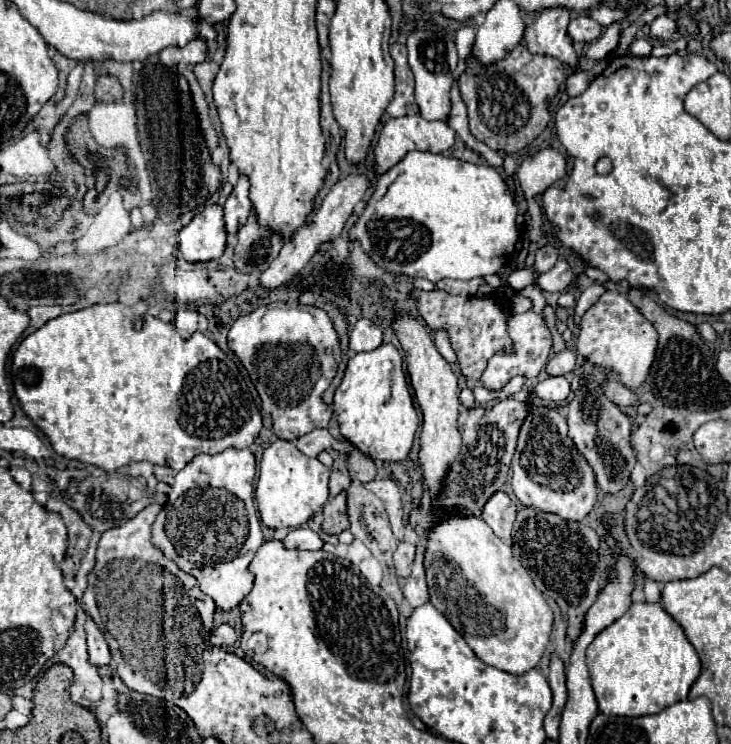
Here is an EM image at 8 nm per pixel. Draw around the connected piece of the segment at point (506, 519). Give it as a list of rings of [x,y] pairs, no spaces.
[[[495,491],[489,501],[483,505],[481,519],[491,525],[491,529],[499,537],[511,537],[511,527],[515,521],[517,505],[511,501],[511,497],[503,491]]]

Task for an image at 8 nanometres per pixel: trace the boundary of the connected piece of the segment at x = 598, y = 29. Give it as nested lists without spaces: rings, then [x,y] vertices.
[[[579,15],[575,17],[569,27],[567,27],[567,35],[573,39],[573,41],[579,41],[579,43],[591,43],[595,41],[599,35],[603,33],[603,27],[593,21],[589,15]]]

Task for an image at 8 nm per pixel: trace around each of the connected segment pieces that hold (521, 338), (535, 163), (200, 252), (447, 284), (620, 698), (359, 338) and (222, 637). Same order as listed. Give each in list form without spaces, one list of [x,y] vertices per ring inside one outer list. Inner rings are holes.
[[[527,311],[527,313],[511,317],[511,321],[509,321],[509,335],[511,335],[513,345],[515,345],[515,355],[505,355],[505,357],[495,355],[495,357],[491,357],[487,369],[483,371],[483,377],[481,377],[481,383],[487,389],[491,389],[491,391],[499,391],[515,375],[525,375],[527,379],[537,377],[543,371],[543,367],[545,367],[549,351],[551,351],[551,345],[553,345],[551,333],[549,333],[547,325],[533,311]]]
[[[541,149],[533,155],[529,155],[517,169],[517,179],[521,185],[521,191],[525,199],[533,199],[535,195],[543,193],[547,187],[551,187],[555,181],[559,181],[567,173],[567,161],[565,157],[553,149]]]
[[[207,205],[195,219],[179,231],[179,251],[185,261],[215,261],[225,251],[227,233],[223,229],[223,209]]]
[[[441,279],[437,283],[437,289],[443,289],[451,295],[463,295],[463,291],[475,291],[481,283],[485,283],[483,279],[471,279],[471,281],[459,281],[459,279]]]
[[[631,603],[629,609],[609,627],[605,627],[587,647],[587,667],[599,703],[599,711],[605,715],[625,717],[653,715],[667,709],[667,705],[685,699],[691,685],[701,673],[699,655],[695,653],[683,627],[659,603]]]
[[[359,319],[349,331],[349,349],[355,353],[373,351],[381,343],[383,343],[383,333],[371,319]]]
[[[229,625],[217,627],[217,629],[213,631],[213,635],[211,635],[211,643],[213,643],[215,647],[233,647],[235,641],[237,641],[237,635],[235,635],[233,627],[229,627]]]

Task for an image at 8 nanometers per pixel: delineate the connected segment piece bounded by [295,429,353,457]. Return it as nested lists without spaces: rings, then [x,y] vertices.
[[[315,429],[315,431],[299,437],[295,441],[295,445],[299,451],[303,451],[309,457],[317,457],[321,451],[327,451],[327,449],[338,449],[339,452],[348,455],[353,448],[347,440],[335,440],[327,429]]]

